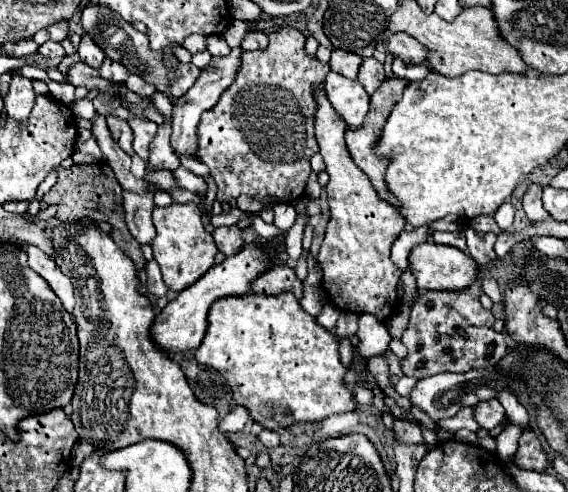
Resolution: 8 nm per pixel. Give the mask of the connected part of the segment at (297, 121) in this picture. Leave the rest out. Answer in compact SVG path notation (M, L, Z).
M283 26L269 34L269 46L259 52L243 52L241 66L233 84L221 94L219 102L203 112L197 126L199 138L199 160L211 168L211 176L219 188L217 200L231 202L237 196L257 196L257 198L275 198L279 202L291 204L305 192L307 178L311 174L311 156L319 152L315 134L313 134L313 86L317 80L325 80L329 64L323 64L305 54L305 36L293 28Z

